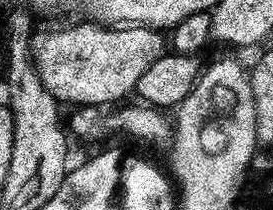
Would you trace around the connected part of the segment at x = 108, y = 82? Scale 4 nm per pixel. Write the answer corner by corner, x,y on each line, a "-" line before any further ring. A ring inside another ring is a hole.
80,20
62,30
45,30
31,38
33,63
43,80
43,88
58,103
70,102
73,108
102,108
132,95
143,72
166,53
167,38
152,26
122,25
114,28
92,20

